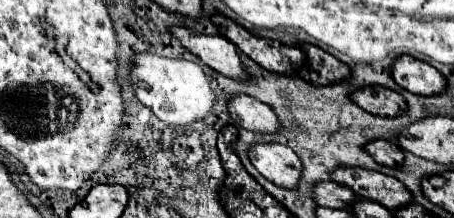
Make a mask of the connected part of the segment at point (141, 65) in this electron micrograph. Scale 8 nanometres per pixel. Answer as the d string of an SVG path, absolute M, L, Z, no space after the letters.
M139 53L135 55L131 81L137 99L169 125L191 125L199 119L205 119L211 115L217 103L215 89L211 87L211 81L205 75L203 67L187 59L165 59L151 53Z

